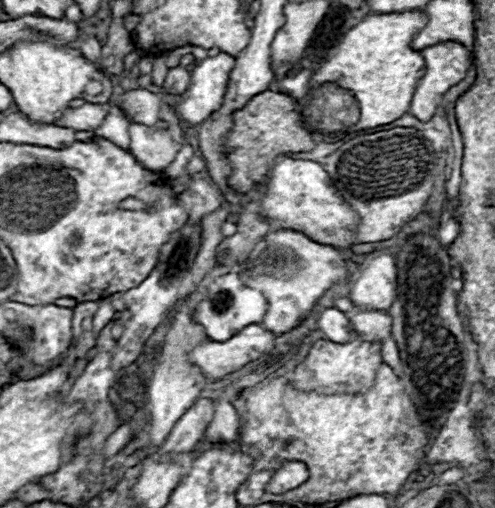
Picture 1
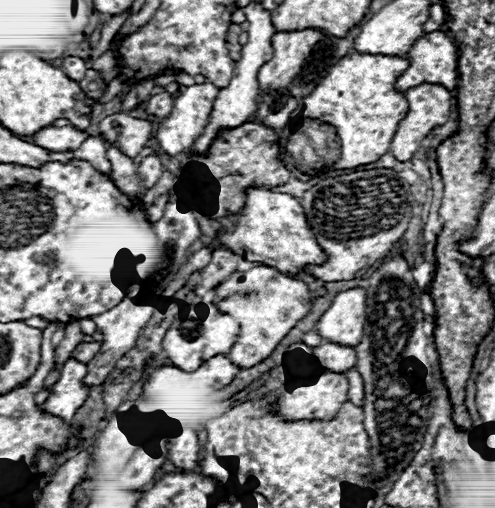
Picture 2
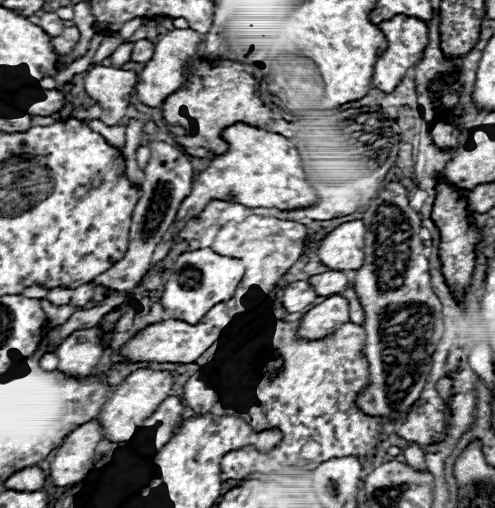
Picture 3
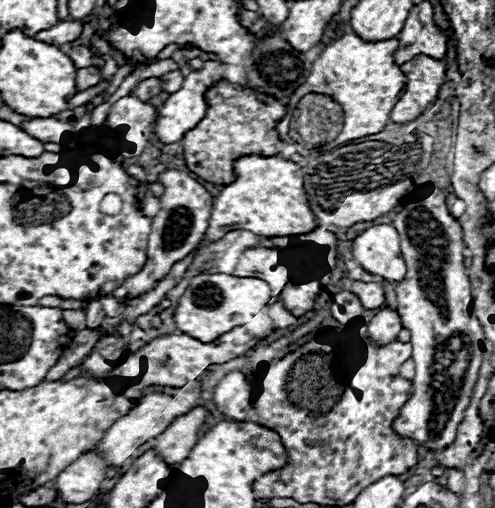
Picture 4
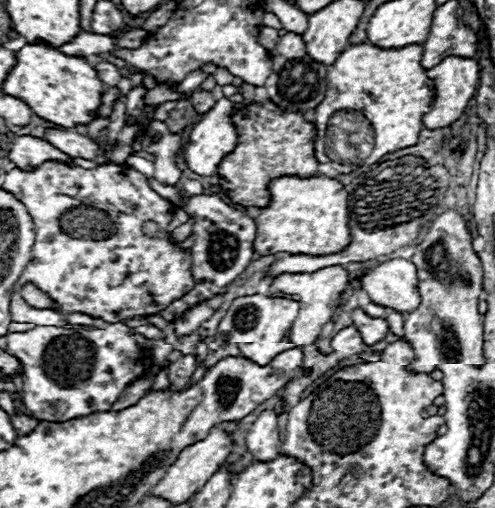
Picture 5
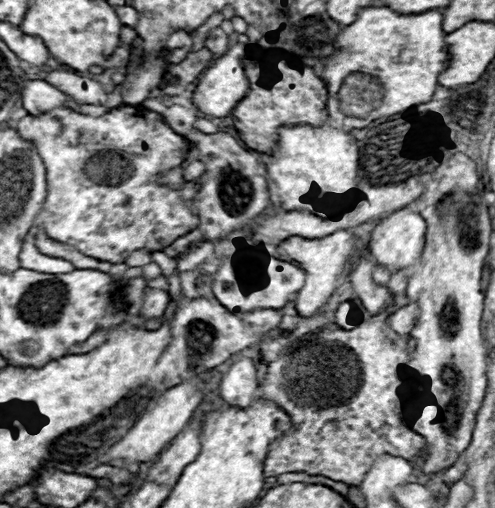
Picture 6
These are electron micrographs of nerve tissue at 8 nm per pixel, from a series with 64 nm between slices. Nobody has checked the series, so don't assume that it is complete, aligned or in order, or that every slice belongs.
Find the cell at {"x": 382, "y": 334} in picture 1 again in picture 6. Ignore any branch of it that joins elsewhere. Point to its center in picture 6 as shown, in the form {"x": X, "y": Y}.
{"x": 374, "y": 297}

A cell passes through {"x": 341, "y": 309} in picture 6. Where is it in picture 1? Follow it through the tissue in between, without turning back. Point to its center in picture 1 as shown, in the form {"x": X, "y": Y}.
{"x": 337, "y": 325}

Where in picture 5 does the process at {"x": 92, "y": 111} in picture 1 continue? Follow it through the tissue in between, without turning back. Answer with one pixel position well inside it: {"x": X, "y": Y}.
{"x": 77, "y": 146}

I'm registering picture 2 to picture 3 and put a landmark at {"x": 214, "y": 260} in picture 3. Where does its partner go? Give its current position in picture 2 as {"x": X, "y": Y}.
{"x": 214, "y": 313}

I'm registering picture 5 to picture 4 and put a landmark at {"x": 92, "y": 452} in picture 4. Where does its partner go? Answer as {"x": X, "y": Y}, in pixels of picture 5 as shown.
{"x": 163, "y": 478}

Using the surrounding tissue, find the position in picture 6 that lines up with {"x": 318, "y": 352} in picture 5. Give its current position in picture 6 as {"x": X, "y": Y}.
{"x": 298, "y": 318}

